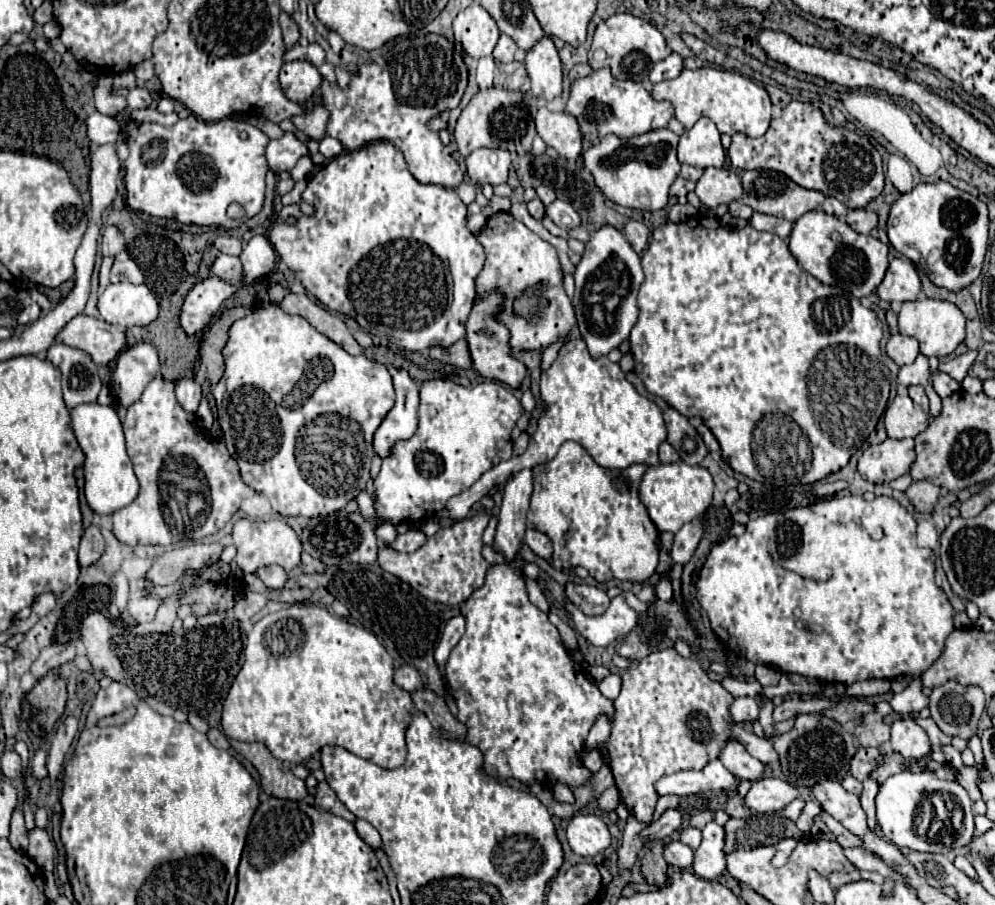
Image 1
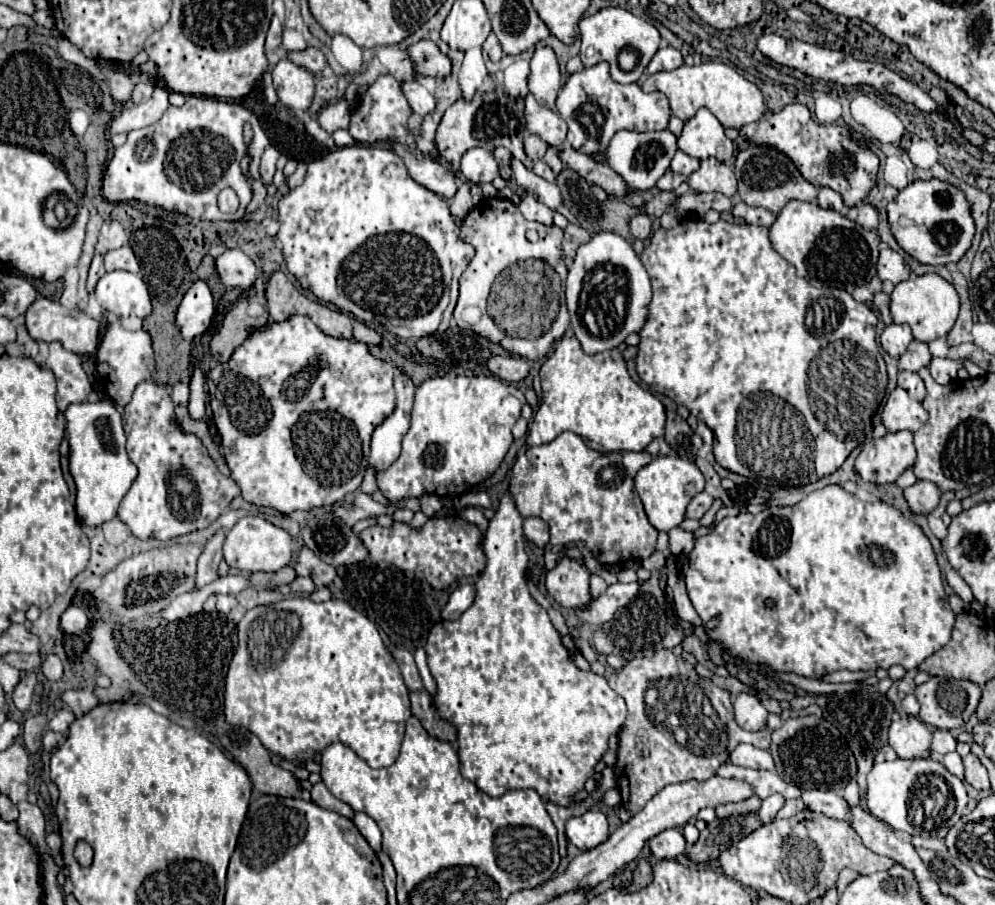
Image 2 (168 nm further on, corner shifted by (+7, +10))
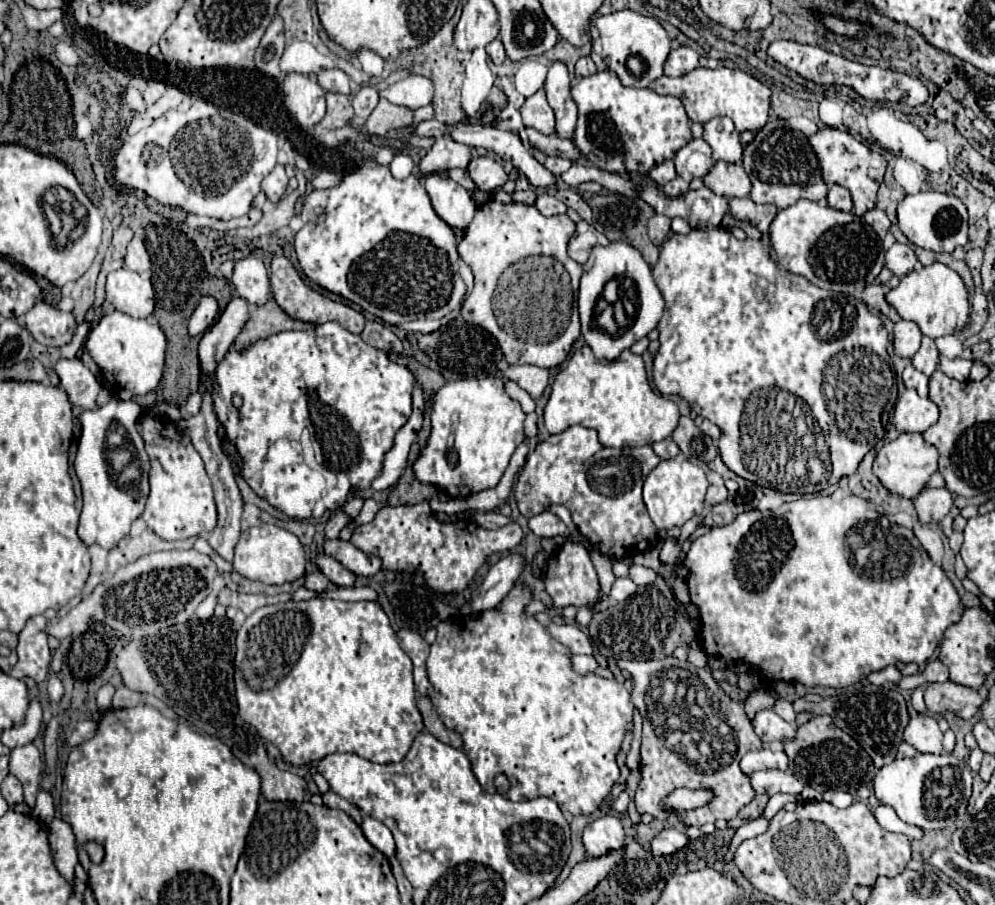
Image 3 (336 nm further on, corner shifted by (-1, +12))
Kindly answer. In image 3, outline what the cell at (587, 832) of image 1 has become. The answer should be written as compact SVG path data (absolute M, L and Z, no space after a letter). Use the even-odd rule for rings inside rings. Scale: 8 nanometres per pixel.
M606 814L606 816L590 822L584 828L584 836L582 836L584 848L586 848L588 856L592 856L592 858L602 856L608 850L622 848L624 838L626 838L626 834L624 834L620 818L616 818L612 814Z

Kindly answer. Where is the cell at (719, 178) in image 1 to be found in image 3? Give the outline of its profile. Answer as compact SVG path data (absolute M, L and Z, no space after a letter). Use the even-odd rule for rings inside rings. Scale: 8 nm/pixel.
M724 160L716 162L714 168L704 176L704 184L726 198L742 198L752 190L750 178L744 172L742 164L730 164Z

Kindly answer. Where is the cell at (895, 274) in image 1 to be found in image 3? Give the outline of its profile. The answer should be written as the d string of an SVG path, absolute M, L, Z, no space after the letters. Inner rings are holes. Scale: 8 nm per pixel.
M894 242L890 246L890 250L886 252L886 266L896 274L896 276L906 276L908 272L914 270L918 258L914 254L914 250L906 244L900 244L900 242Z

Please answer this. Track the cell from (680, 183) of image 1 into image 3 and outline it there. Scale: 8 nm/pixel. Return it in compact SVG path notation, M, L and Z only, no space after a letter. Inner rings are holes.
M676 176L674 180L670 180L670 182L664 186L664 192L666 192L668 196L680 196L680 194L688 192L688 182L682 180L680 176Z

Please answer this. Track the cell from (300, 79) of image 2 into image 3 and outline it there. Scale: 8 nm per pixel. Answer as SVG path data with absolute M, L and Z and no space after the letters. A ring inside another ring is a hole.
M290 72L281 83L286 110L302 124L312 126L324 118L324 88L312 76Z

